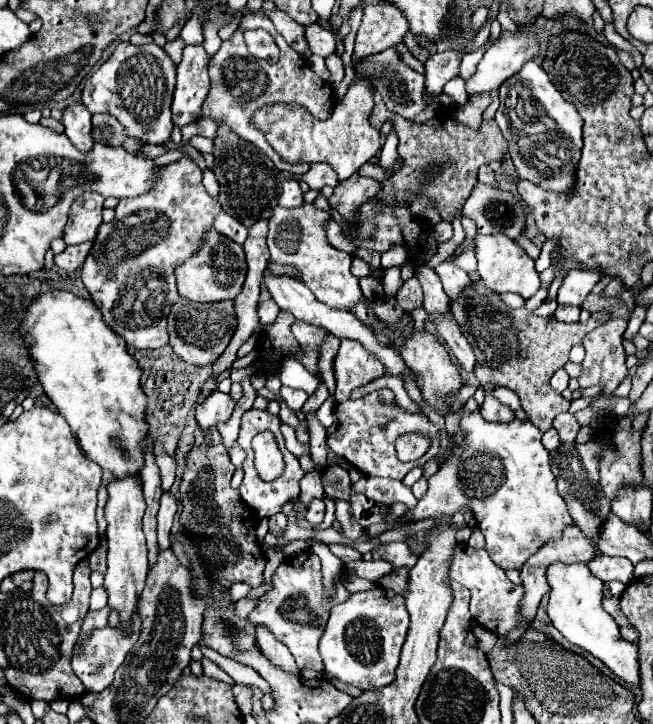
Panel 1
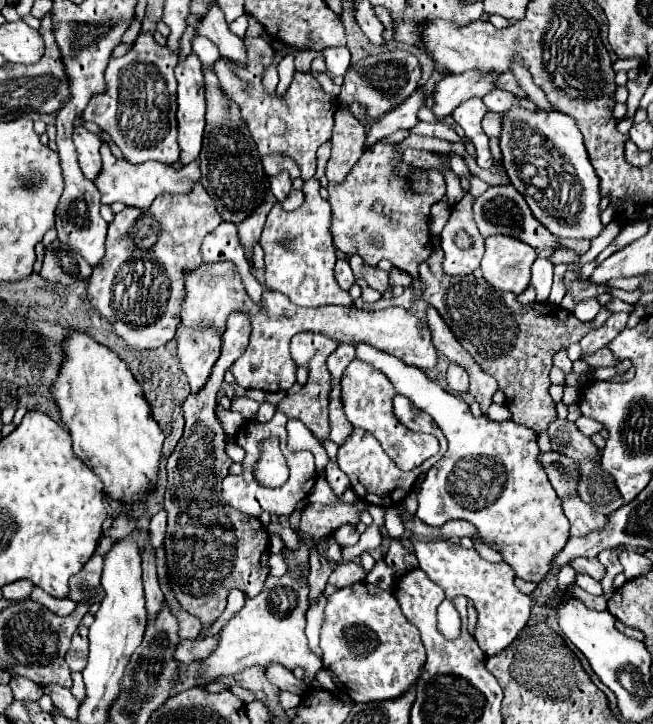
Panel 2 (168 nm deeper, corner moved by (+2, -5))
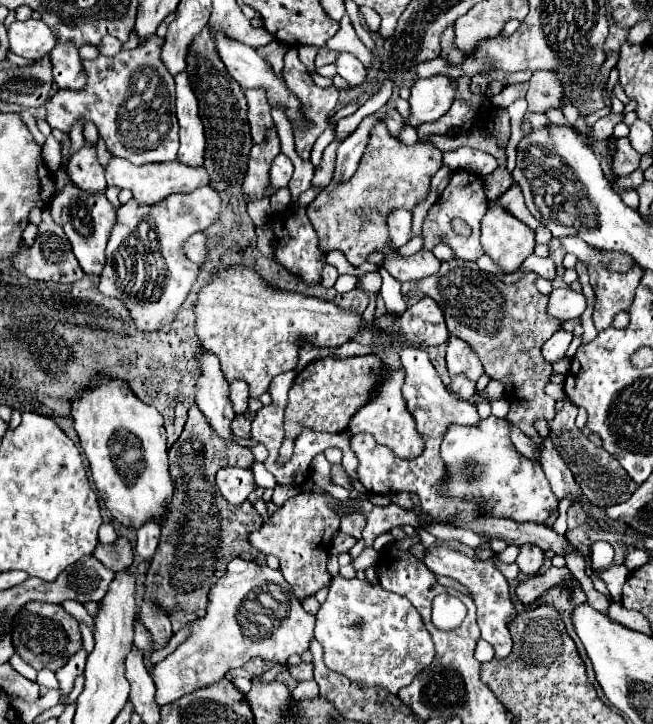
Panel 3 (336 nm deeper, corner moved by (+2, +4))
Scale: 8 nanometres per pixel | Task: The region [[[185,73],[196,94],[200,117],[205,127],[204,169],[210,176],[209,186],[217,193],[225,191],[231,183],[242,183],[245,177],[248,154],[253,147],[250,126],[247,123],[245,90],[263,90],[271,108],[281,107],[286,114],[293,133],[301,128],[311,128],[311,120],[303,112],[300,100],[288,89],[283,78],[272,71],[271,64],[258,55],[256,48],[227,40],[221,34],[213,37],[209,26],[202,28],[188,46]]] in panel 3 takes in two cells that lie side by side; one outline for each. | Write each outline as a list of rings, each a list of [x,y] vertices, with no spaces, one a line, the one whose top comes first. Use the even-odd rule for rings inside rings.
[[[209,26],[202,28],[188,46],[185,73],[188,75],[192,91],[196,94],[200,117],[205,127],[204,169],[210,176],[209,186],[212,186],[217,193],[222,193],[229,184],[243,182],[253,141],[247,123],[248,107],[245,90],[231,77],[220,59]]]
[[[215,34],[214,40],[220,59],[222,59],[228,73],[240,84],[243,90],[263,90],[267,97],[267,103],[271,105],[271,108],[281,107],[281,110],[286,114],[287,122],[289,122],[293,133],[301,128],[311,128],[311,120],[303,112],[300,100],[288,89],[283,78],[278,77],[272,71],[271,64],[258,55],[256,48],[246,46],[244,43],[227,40],[227,37],[221,36],[221,34]]]

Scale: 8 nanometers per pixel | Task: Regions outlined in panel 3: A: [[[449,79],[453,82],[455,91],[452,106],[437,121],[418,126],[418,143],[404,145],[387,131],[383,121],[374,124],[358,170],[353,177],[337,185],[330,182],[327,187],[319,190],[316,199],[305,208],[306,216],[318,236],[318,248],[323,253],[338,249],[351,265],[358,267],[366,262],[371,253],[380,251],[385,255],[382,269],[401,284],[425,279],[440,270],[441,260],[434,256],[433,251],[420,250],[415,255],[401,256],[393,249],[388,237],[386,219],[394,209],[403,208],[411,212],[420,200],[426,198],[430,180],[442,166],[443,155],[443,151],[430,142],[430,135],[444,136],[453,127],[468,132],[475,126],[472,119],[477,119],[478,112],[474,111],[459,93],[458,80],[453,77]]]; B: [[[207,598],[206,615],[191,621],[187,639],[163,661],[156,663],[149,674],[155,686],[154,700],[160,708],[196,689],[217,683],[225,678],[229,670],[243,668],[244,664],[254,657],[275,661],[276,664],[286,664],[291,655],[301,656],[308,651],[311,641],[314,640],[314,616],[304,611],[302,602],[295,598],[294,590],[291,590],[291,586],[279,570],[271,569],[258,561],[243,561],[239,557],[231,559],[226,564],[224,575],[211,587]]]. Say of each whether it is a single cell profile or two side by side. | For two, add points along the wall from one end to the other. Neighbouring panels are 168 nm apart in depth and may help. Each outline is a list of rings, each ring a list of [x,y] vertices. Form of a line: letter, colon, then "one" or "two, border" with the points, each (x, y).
A: one
B: one

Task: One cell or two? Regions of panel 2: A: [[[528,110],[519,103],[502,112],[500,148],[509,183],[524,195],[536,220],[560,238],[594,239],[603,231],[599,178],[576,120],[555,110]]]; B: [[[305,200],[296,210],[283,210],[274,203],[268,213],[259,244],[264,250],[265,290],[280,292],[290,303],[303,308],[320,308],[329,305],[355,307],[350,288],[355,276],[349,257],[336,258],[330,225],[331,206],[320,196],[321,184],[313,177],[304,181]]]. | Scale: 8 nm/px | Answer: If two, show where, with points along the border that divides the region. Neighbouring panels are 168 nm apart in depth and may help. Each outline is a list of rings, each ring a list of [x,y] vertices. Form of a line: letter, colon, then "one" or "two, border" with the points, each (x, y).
A: one
B: two, border (337, 258), (333, 267), (334, 278), (343, 288), (348, 290)

